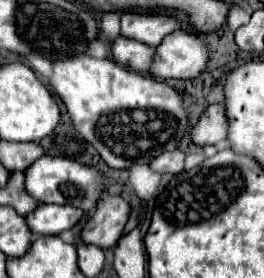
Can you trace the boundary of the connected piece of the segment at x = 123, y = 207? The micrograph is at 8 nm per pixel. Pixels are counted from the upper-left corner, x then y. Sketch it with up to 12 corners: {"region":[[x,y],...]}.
{"region":[[106,191],[80,239],[102,249],[122,237],[130,205]]}

